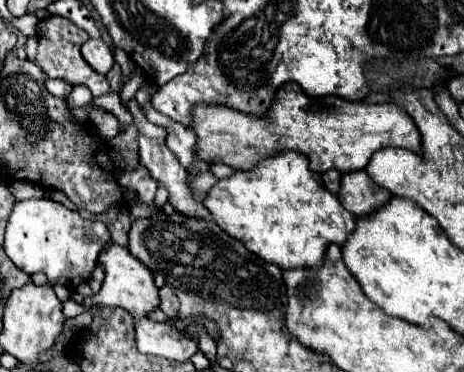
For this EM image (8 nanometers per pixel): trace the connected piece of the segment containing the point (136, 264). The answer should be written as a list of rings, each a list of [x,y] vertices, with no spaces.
[[[109,241],[101,255],[99,255],[99,265],[103,267],[105,279],[103,279],[103,287],[97,295],[86,297],[82,302],[84,307],[89,305],[107,305],[107,307],[121,307],[127,309],[135,319],[145,317],[149,311],[153,311],[159,305],[159,295],[157,295],[157,285],[153,283],[153,273],[141,265],[141,261],[137,261],[125,247]]]

